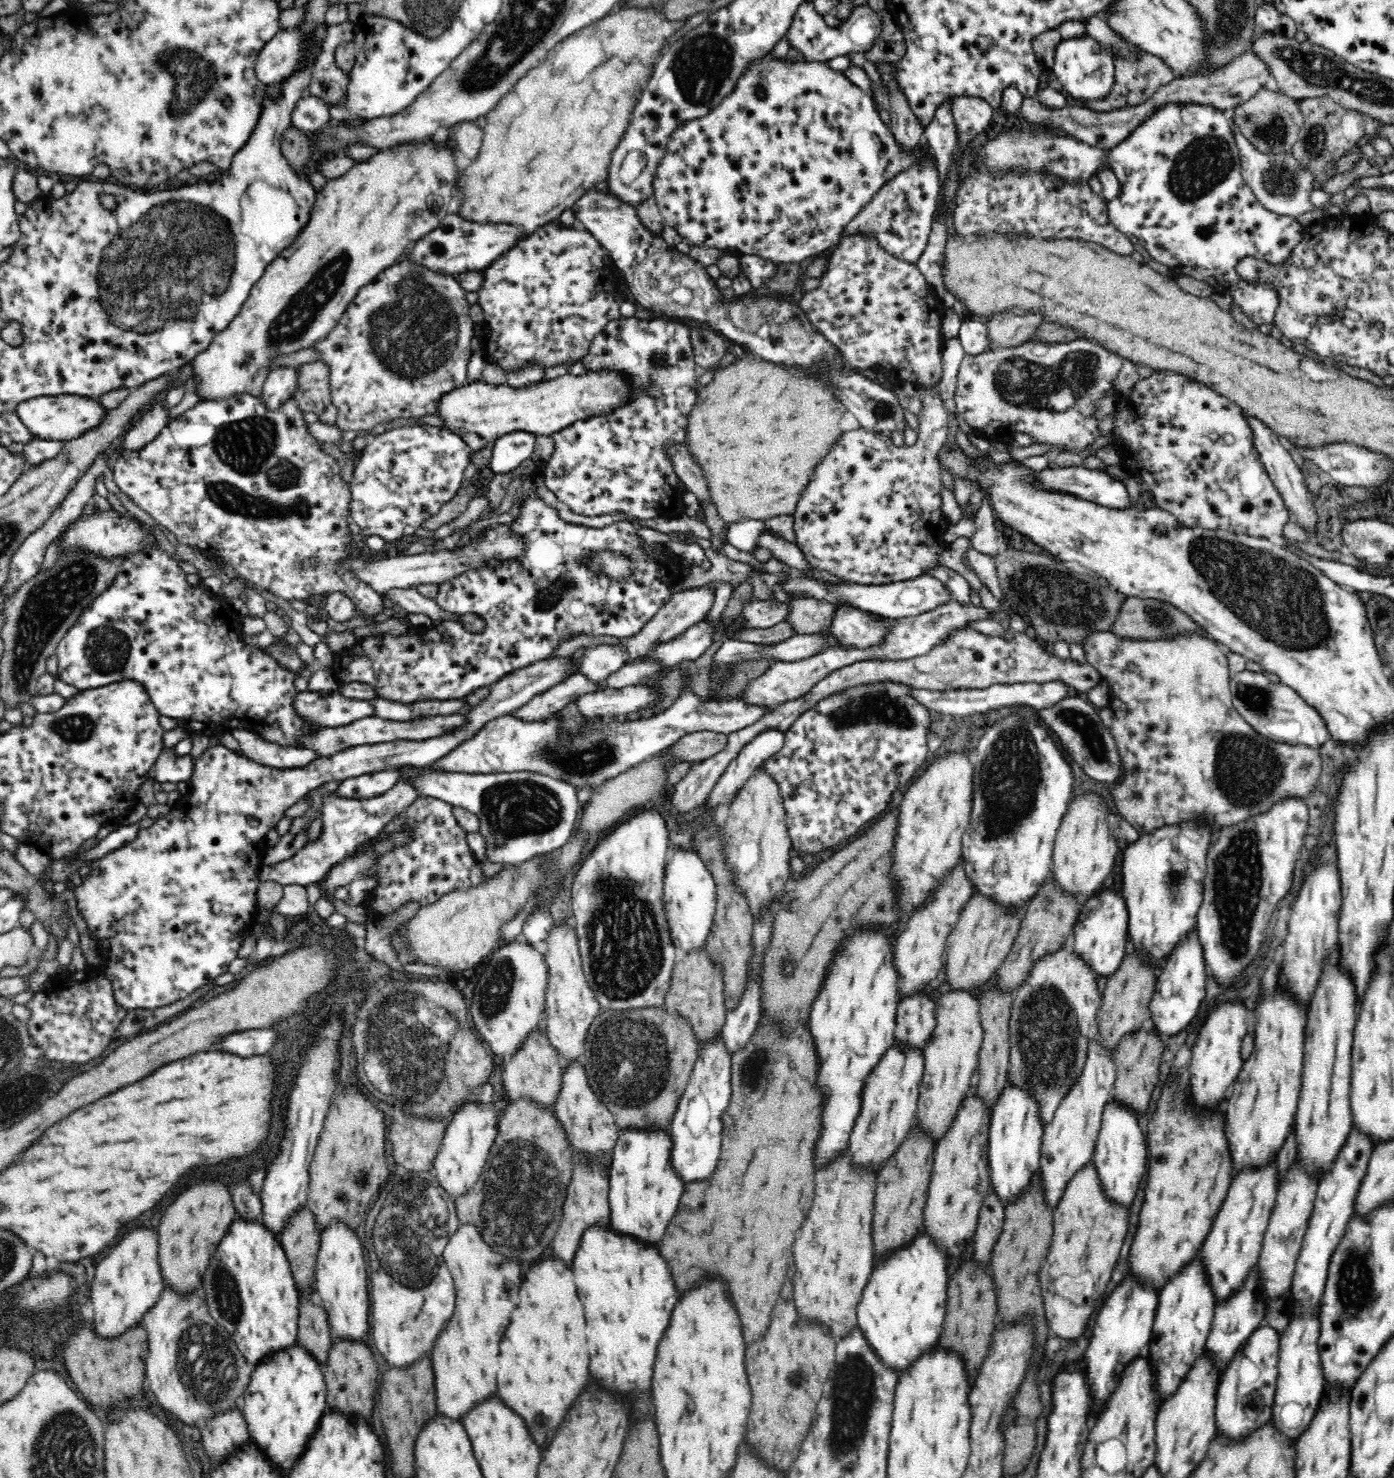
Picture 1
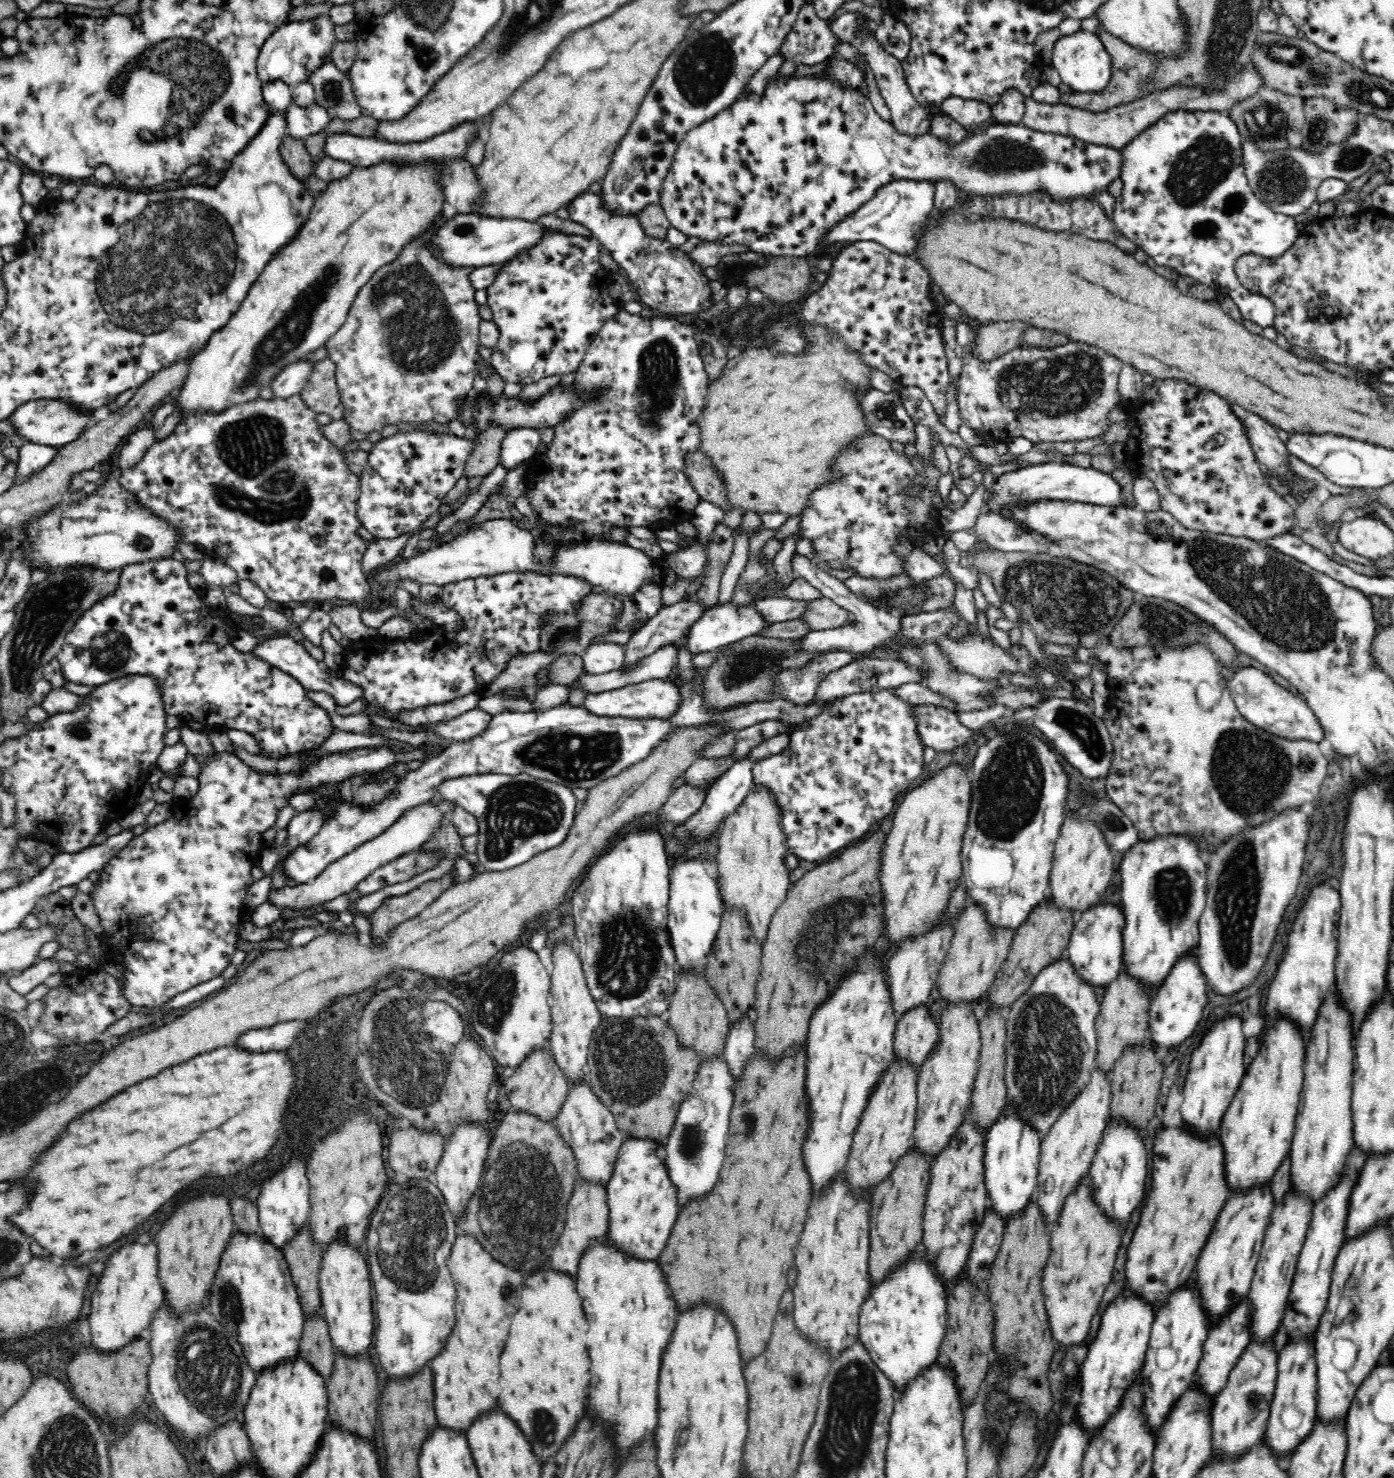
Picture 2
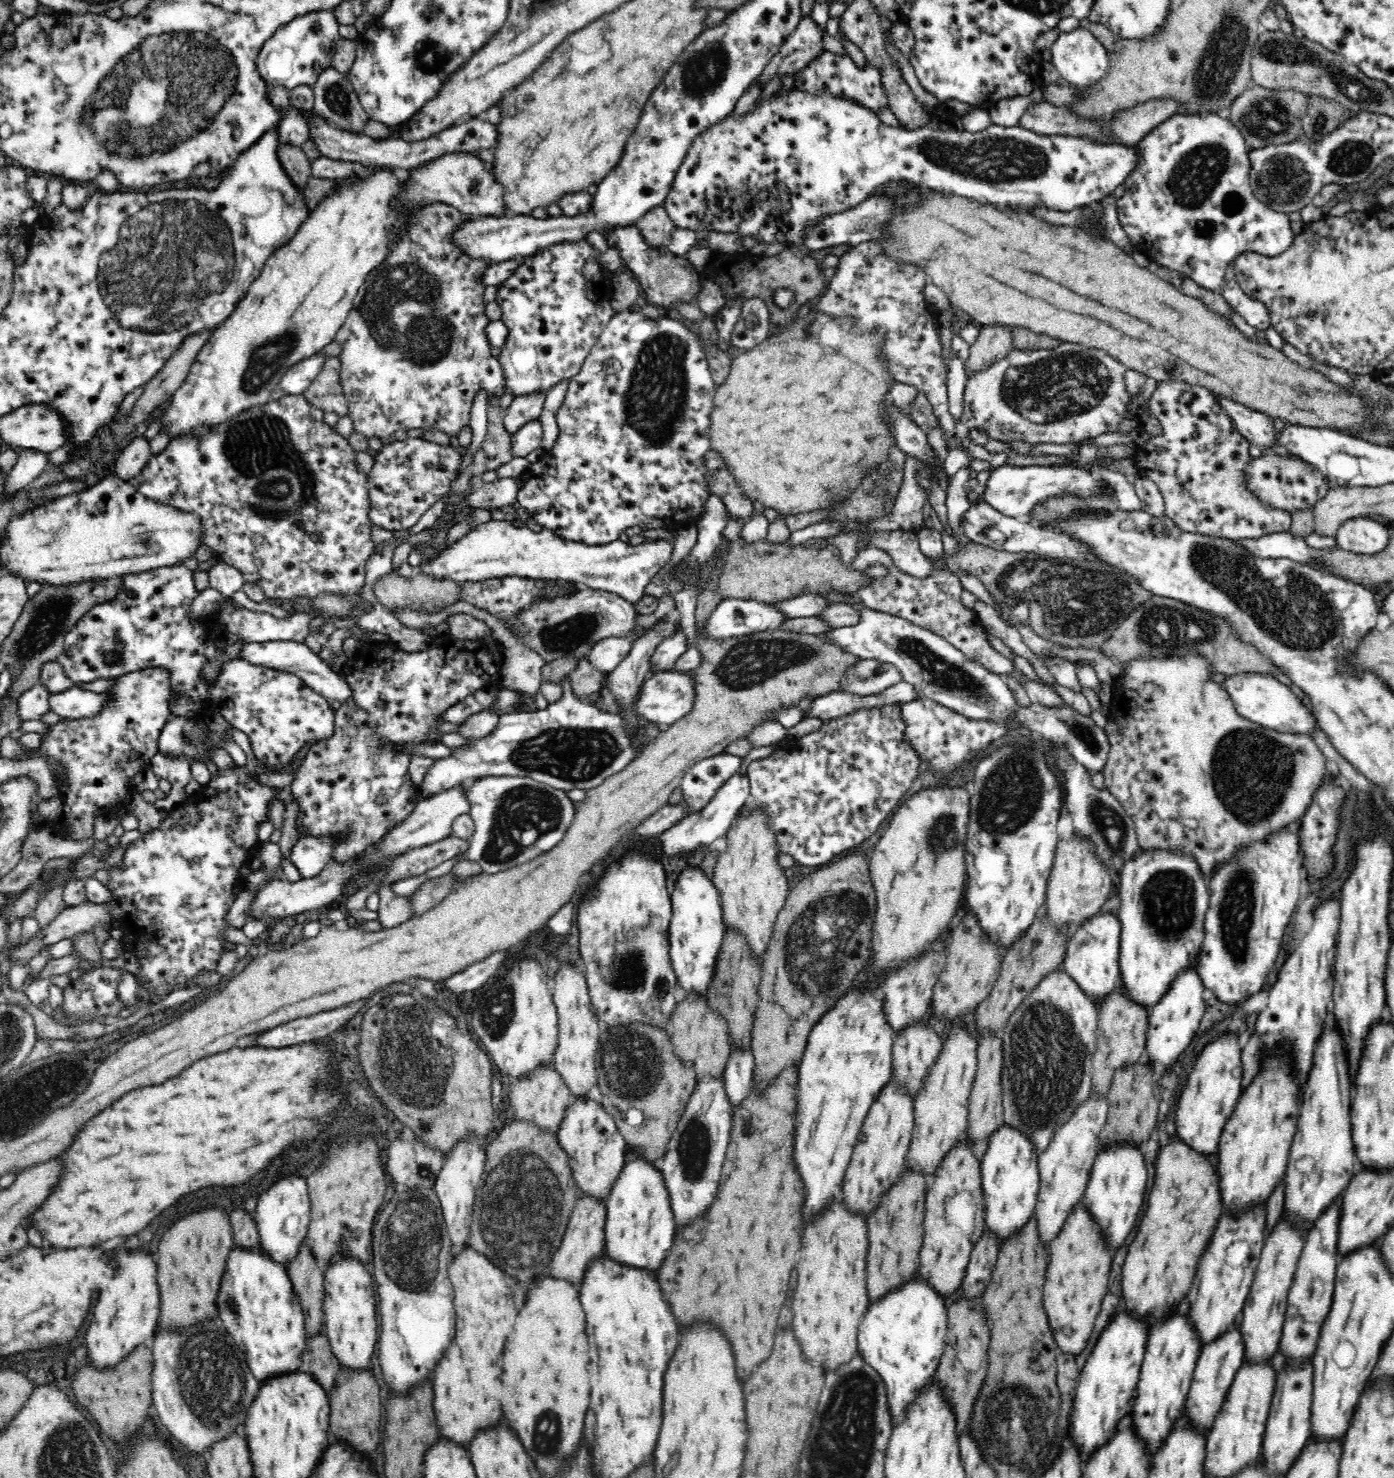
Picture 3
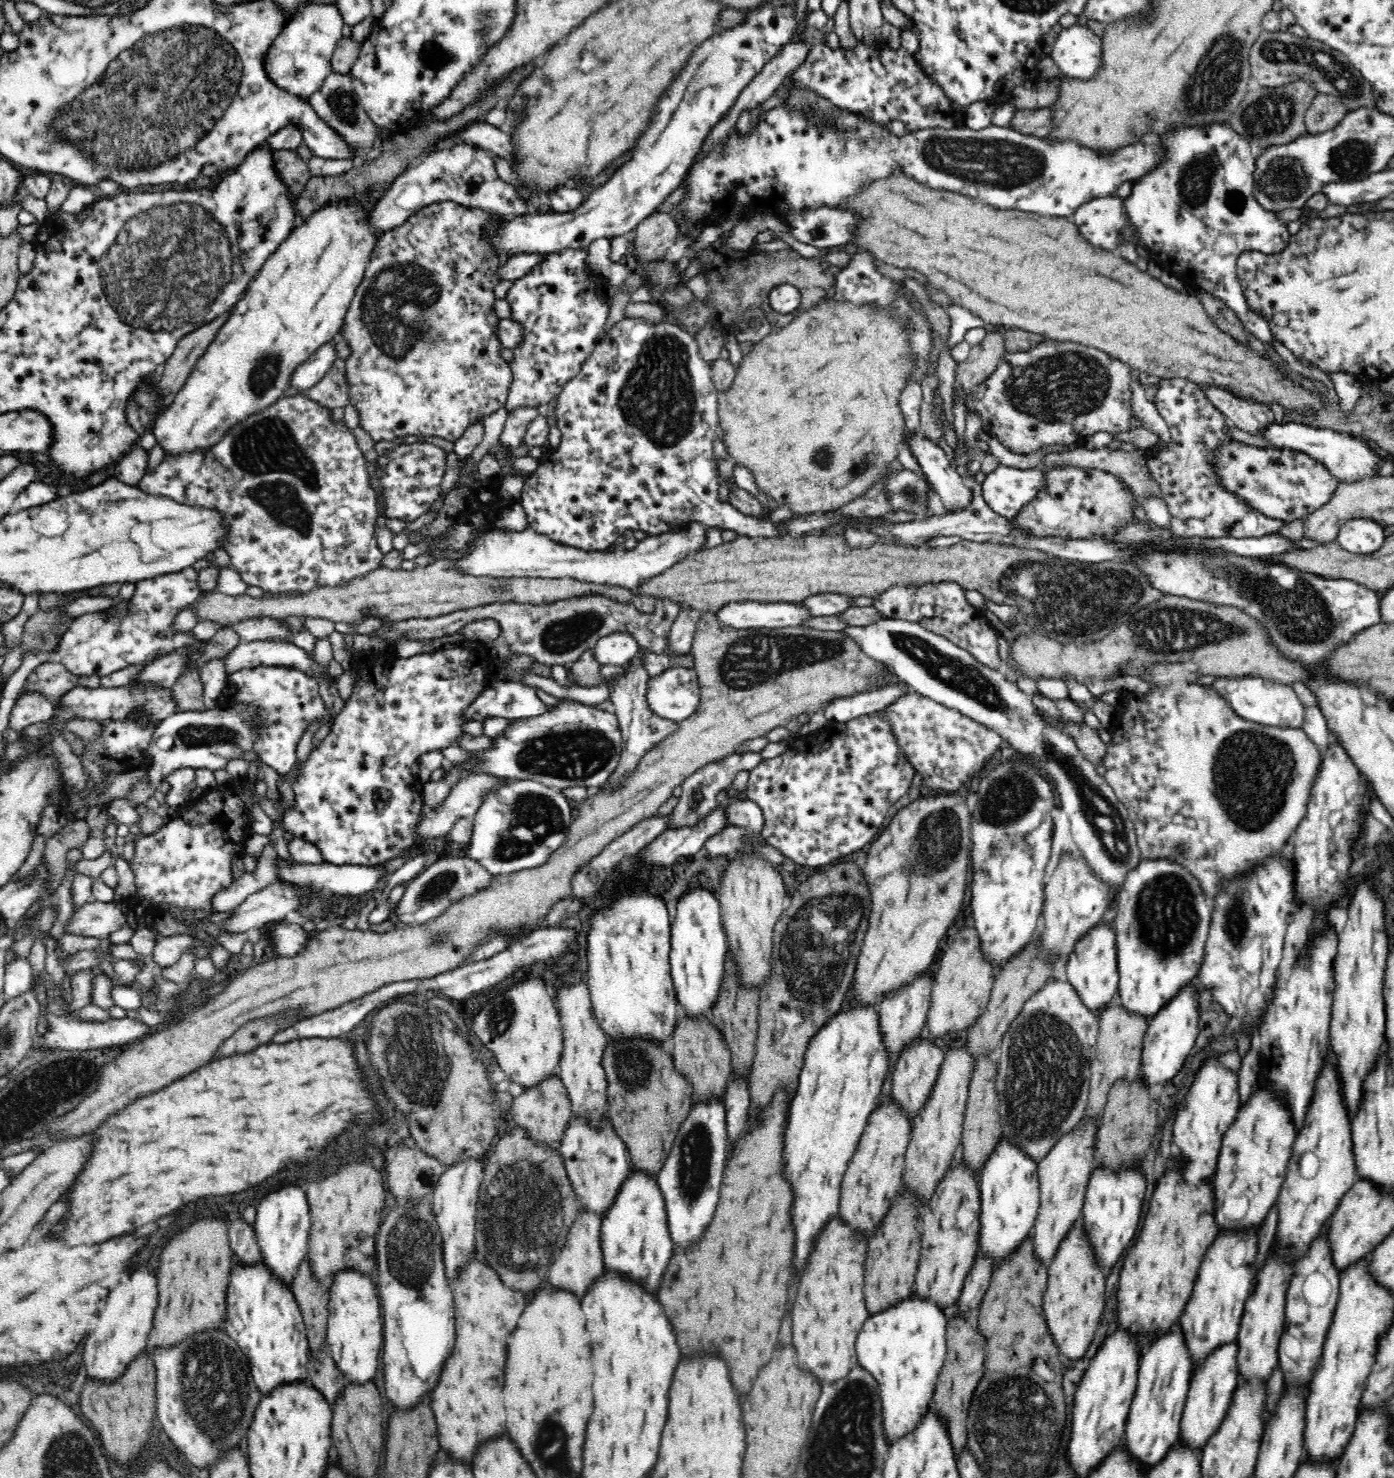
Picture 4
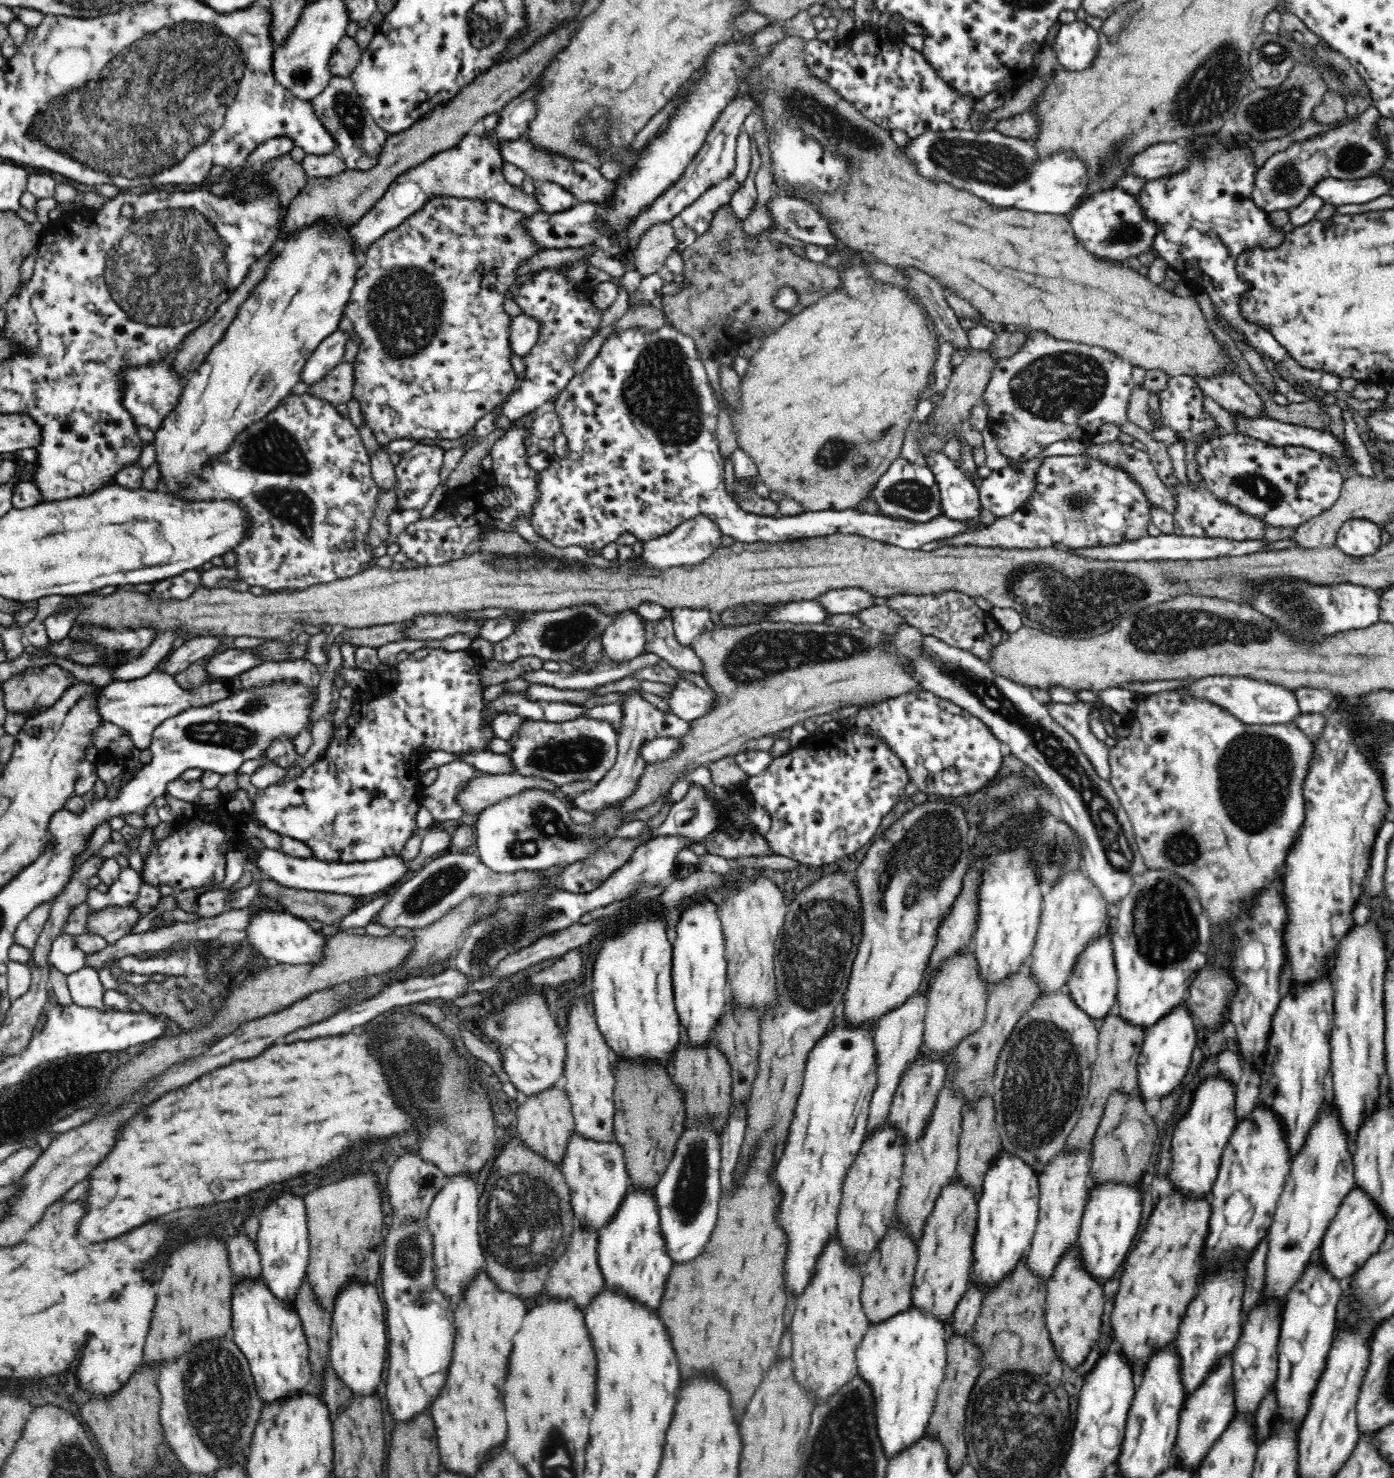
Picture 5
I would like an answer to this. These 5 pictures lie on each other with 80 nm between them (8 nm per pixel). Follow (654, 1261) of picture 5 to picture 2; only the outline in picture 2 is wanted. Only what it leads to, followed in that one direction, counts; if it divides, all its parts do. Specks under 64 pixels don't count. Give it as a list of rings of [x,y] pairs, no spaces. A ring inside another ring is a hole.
[[[626,1136],[625,1142],[618,1148],[615,1168],[607,1187],[607,1205],[609,1206],[610,1225],[608,1240],[614,1247],[621,1248],[638,1260],[657,1260],[666,1247],[670,1230],[679,1214],[676,1185],[670,1180],[664,1161],[664,1144],[654,1139],[638,1139]]]

